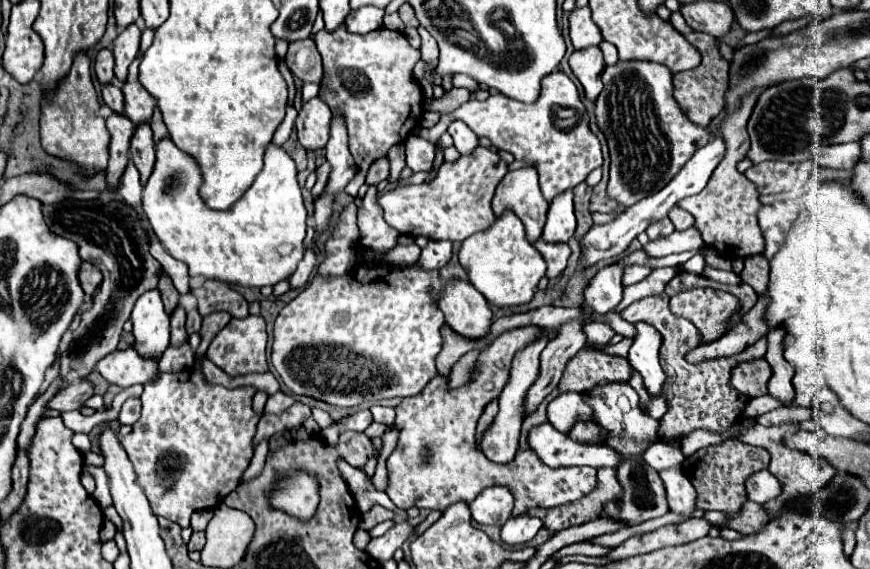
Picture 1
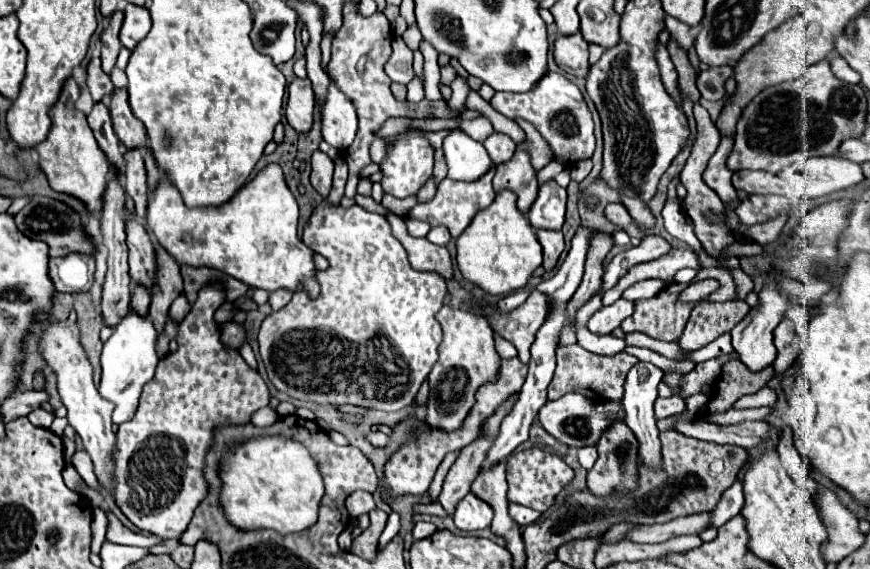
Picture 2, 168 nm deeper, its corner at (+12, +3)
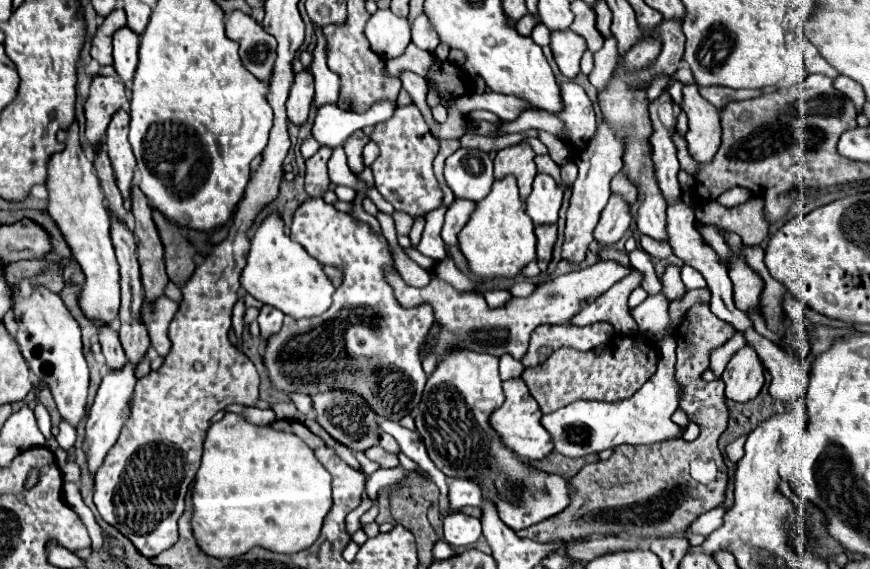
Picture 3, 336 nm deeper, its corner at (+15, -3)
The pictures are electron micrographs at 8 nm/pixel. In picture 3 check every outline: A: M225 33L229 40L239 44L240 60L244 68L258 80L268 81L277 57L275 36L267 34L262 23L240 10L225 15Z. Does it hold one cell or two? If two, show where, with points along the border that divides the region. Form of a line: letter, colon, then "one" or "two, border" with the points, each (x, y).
A: one

